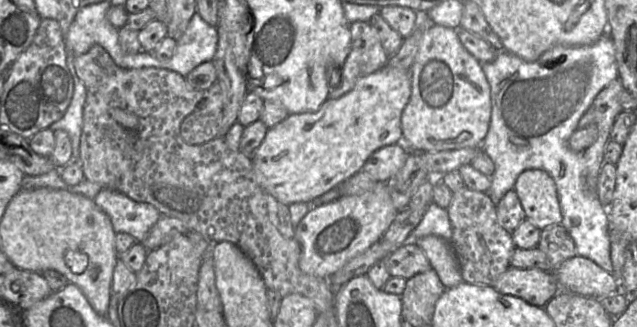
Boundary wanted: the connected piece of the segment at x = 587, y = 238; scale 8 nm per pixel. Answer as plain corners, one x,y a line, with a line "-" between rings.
605,33
599,40
597,40
596,42
590,45
583,45
583,46
557,45
544,52
534,62
526,62
516,55
501,50
497,52
493,61
487,63
481,63
481,67
490,87
491,117
490,117
487,134
480,147
491,158
495,167
495,171
490,178
491,186
487,191
487,194
490,196
493,203
497,204
501,200
501,198
505,195
506,192
514,189
515,182
518,176
522,172
529,169
540,169
547,172
553,178
556,185
558,200
562,214
561,225
567,230
568,234
574,241
577,255
588,258
593,262
595,262
605,271
609,273
613,273
613,266
610,259
611,243
610,243
608,209
600,202
598,198
597,190
590,189
590,187
587,184
587,166
583,152
575,152
571,150
568,144
571,135
577,129
579,120
590,108
595,97
604,87
606,87
608,84
610,84
612,81
618,78
616,49
611,37
607,33

